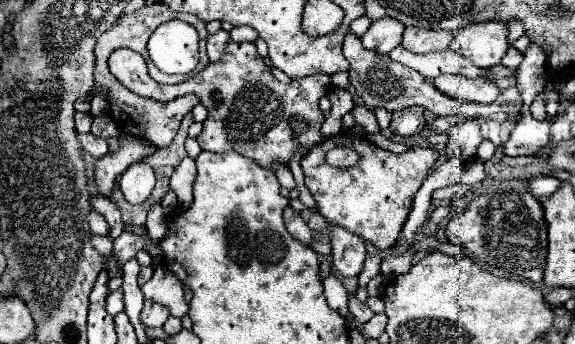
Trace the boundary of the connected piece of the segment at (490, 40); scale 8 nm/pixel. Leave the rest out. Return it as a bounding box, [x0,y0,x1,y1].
[449,20,509,68]

